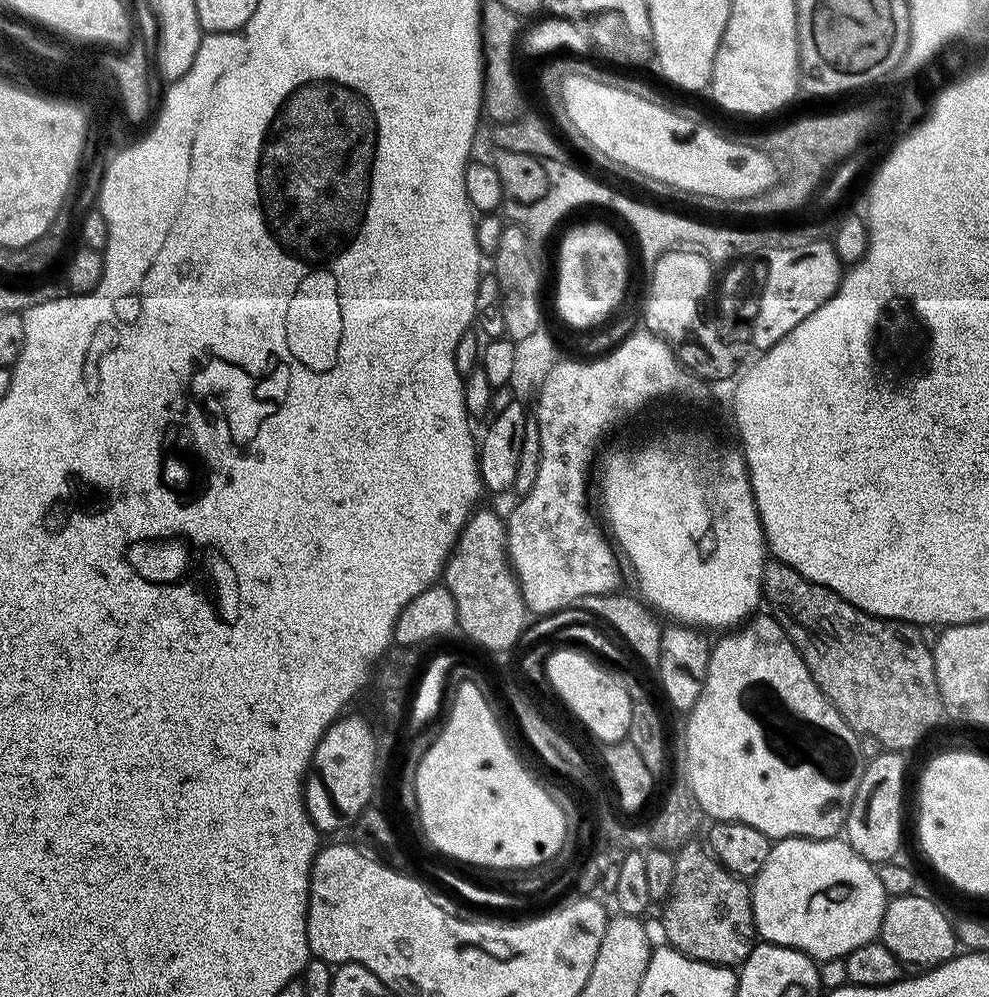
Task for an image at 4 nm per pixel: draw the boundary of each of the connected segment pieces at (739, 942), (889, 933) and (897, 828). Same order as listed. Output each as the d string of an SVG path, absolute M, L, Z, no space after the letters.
M685 843L674 856L672 887L663 905L667 943L695 960L738 966L752 953L758 936L758 924L756 928L752 921L752 896L737 873L728 871L707 847L692 843Z
M909 894L897 896L887 901L884 910L884 920L878 933L879 943L900 959L901 964L911 966L916 970L937 968L945 964L958 952L958 941L953 921L932 900L924 896Z
M896 750L880 752L865 763L843 826L844 838L851 848L874 866L891 863L902 842L903 755Z

